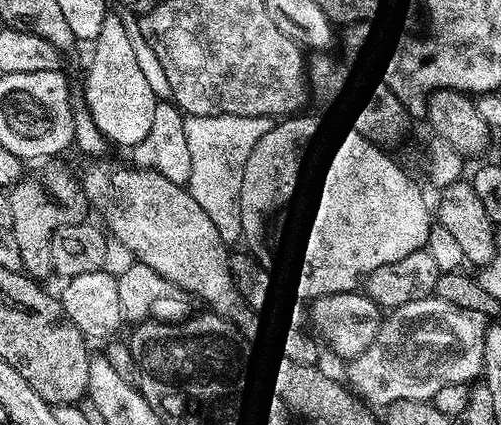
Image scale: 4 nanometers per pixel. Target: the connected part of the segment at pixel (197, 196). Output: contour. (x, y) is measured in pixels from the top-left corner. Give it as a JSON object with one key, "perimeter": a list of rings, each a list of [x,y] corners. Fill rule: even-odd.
{"perimeter":[[[187,115],[184,118],[185,142],[189,145],[189,177],[185,186],[193,201],[209,213],[209,221],[213,221],[224,240],[242,240],[249,233],[248,212],[239,204],[243,199],[243,186],[251,175],[243,162],[251,159],[261,137],[275,134],[275,124],[270,115]]]}

